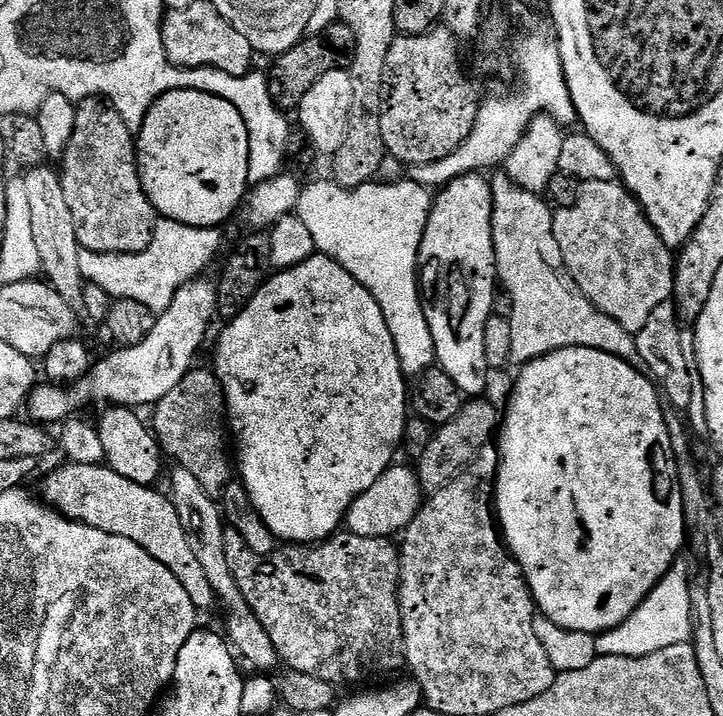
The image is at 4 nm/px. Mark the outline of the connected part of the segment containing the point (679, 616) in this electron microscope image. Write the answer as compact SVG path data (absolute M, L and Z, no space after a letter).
M684 562L673 564L671 570L654 586L654 590L614 630L601 632L596 636L596 651L601 656L625 656L638 658L649 656L666 646L678 646L692 639L692 589L694 580L688 577L688 568Z

